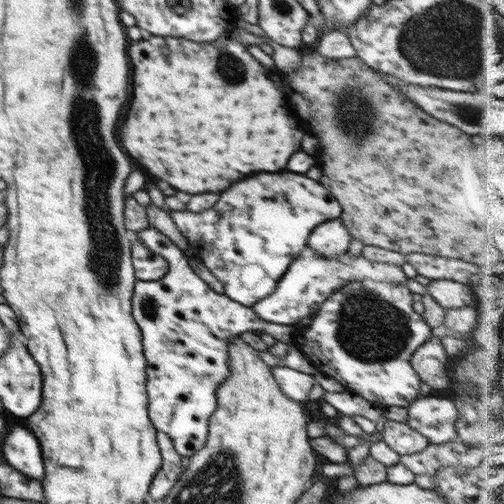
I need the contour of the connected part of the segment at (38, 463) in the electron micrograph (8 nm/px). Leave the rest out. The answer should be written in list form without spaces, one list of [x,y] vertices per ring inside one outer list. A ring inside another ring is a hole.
[[[16,422],[10,428],[3,443],[3,459],[11,468],[22,472],[32,480],[42,484],[44,480],[44,464],[38,440],[31,431]]]

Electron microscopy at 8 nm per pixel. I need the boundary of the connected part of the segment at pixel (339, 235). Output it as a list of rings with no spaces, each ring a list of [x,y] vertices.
[[[336,217],[316,226],[307,245],[324,257],[338,257],[347,252],[352,239],[346,226]]]

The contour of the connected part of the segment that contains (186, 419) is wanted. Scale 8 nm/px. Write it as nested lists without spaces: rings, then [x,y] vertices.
[[[149,228],[138,232],[134,237],[140,238],[145,248],[162,256],[168,266],[166,274],[158,280],[136,279],[131,302],[132,316],[142,333],[143,353],[147,362],[145,372],[147,374],[148,414],[154,429],[157,432],[163,432],[167,438],[171,439],[176,453],[190,458],[205,446],[209,418],[218,407],[218,398],[216,398],[218,385],[230,375],[230,368],[228,368],[230,337],[246,331],[267,332],[276,341],[295,343],[299,329],[297,325],[279,325],[263,321],[255,316],[251,307],[244,306],[238,301],[234,302],[225,294],[222,295],[210,289],[208,284],[198,277],[188,265],[189,258],[184,254],[184,249],[172,243],[170,238],[164,236],[162,232]]]

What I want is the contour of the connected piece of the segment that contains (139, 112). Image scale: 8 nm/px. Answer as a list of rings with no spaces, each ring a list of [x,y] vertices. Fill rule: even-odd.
[[[237,31],[230,34],[222,34],[218,39],[204,44],[200,42],[190,42],[186,38],[166,38],[163,36],[146,35],[148,40],[140,40],[136,44],[132,44],[128,48],[130,54],[130,62],[132,62],[132,102],[126,114],[126,120],[120,128],[120,142],[126,148],[126,152],[146,168],[146,172],[150,172],[152,176],[166,180],[170,186],[188,192],[188,194],[202,194],[202,192],[222,192],[226,190],[230,184],[242,180],[242,176],[250,176],[254,172],[280,172],[286,168],[286,162],[290,160],[290,156],[294,152],[300,150],[300,140],[302,140],[302,124],[294,112],[294,108],[290,106],[290,102],[286,100],[284,92],[276,86],[274,80],[268,78],[266,67],[254,58],[254,55],[248,51],[248,46],[238,38]]]

